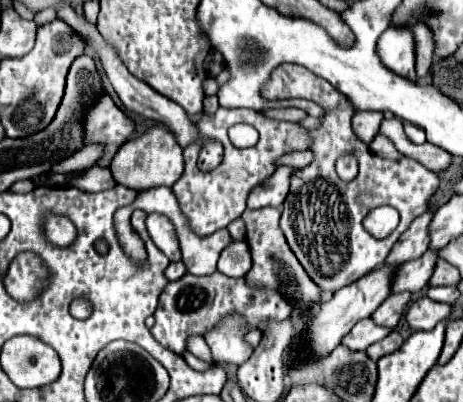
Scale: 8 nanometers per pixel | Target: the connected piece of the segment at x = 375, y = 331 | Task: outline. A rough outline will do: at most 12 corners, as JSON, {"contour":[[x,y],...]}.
{"contour":[[364,318],[344,336],[350,350],[366,350],[390,328]]}

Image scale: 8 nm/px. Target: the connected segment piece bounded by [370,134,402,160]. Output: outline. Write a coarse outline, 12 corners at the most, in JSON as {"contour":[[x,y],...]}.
{"contour":[[380,136],[372,140],[378,156],[400,160],[402,154],[388,138]]}

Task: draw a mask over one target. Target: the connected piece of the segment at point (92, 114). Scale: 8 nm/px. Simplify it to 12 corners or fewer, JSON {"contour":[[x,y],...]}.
{"contour":[[104,94],[84,120],[86,144],[106,142],[108,166],[134,122]]}

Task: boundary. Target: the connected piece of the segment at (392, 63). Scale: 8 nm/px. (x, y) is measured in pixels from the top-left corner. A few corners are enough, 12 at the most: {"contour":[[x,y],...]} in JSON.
{"contour":[[388,28],[378,42],[382,64],[416,82],[414,38]]}

